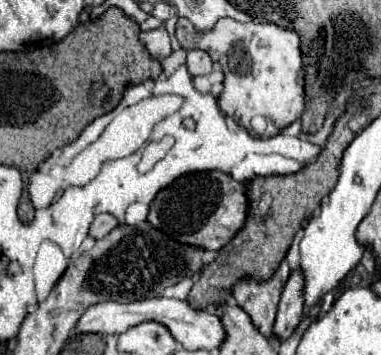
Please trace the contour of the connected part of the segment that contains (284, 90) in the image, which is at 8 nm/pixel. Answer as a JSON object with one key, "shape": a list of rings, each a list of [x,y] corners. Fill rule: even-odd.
{"shape":[[[187,18],[177,20],[175,36],[185,50],[203,48],[213,60],[217,60],[225,72],[225,88],[217,98],[225,116],[233,118],[239,126],[251,130],[249,120],[263,116],[267,120],[265,138],[279,134],[291,122],[299,120],[305,108],[303,92],[303,64],[299,50],[299,36],[293,30],[283,30],[275,24],[249,22],[239,24],[231,18],[223,18],[209,32],[195,32]]]}

